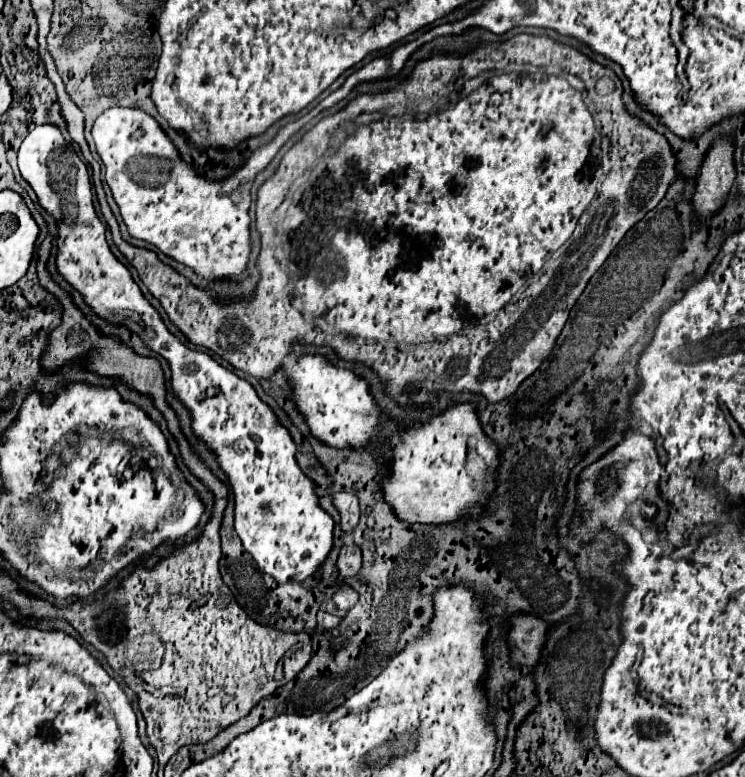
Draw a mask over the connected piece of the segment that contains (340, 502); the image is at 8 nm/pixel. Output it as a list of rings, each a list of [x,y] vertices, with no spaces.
[[[332,493],[332,503],[340,513],[340,529],[344,533],[352,533],[352,527],[358,523],[360,505],[352,493]]]

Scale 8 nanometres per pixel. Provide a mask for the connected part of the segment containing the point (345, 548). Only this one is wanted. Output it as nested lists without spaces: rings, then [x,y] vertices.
[[[342,545],[338,561],[336,561],[336,569],[338,569],[338,579],[346,579],[348,575],[356,575],[356,571],[360,569],[362,563],[362,555],[360,555],[360,547],[352,545]]]

